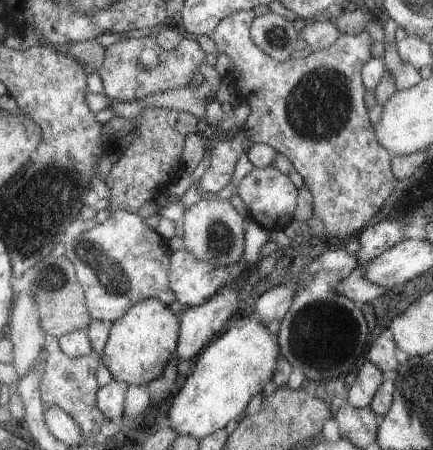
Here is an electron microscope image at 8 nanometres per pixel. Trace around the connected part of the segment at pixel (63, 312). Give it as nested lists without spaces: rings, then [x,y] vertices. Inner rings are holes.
[[[47,255],[35,263],[36,277],[29,289],[38,307],[38,324],[45,335],[58,338],[73,330],[85,329],[91,321],[84,304],[84,295],[74,274],[72,263],[65,257]]]

